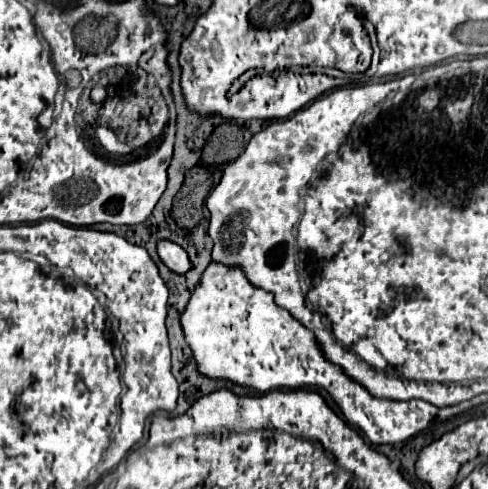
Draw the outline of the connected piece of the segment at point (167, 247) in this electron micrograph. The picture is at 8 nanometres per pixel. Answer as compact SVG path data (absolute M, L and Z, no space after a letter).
M159 239L157 243L157 253L161 257L161 261L171 269L171 271L177 271L177 273L185 273L191 263L189 263L189 257L187 253L183 251L181 245L169 241L169 239Z

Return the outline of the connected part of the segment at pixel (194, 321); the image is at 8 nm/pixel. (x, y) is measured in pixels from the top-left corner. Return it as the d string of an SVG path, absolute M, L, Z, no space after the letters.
M211 261L207 269L203 271L199 285L195 285L189 303L181 313L181 327L183 327L185 341L189 349L193 351L197 371L203 377L227 379L239 387L255 389L259 393L273 391L273 389L301 389L301 387L303 389L305 387L325 389L341 408L345 419L353 427L359 427L365 433L365 437L375 445L395 445L404 442L405 439L429 427L433 419L448 420L449 417L465 412L471 405L471 401L464 401L451 407L438 408L423 400L395 401L373 397L371 393L367 393L367 389L363 389L363 385L359 385L357 381L351 381L351 377L347 377L343 369L339 369L339 365L331 363L323 355L321 345L315 339L315 335L309 329L305 329L295 317L291 317L287 309L275 305L269 291L263 291L251 285L243 269L233 267L233 265L223 265L219 261Z

